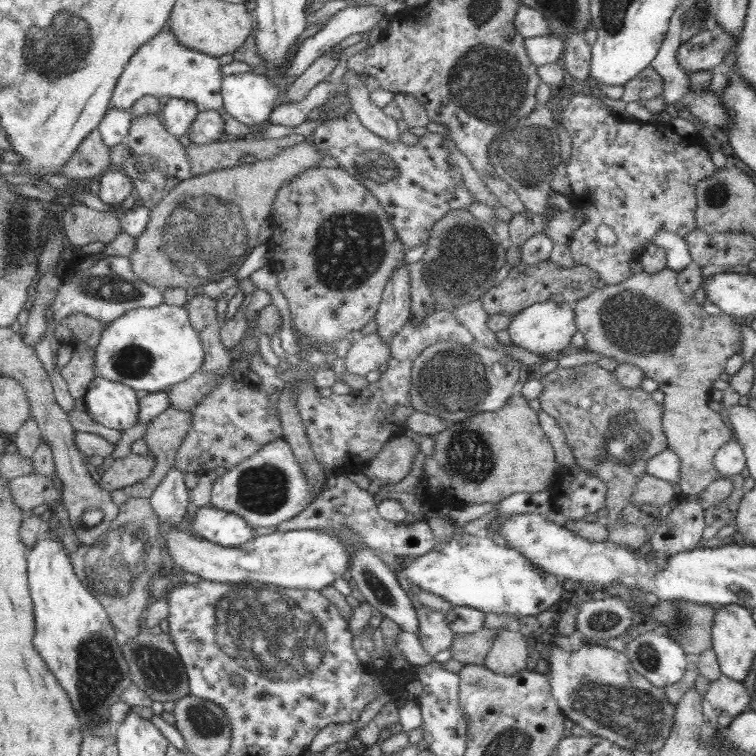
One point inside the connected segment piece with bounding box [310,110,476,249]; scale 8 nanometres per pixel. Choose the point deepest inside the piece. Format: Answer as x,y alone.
416,186

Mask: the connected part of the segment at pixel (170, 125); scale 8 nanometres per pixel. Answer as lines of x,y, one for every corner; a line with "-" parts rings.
170,98
168,103
162,106
158,116
170,134
180,137
188,132
198,113
194,102
182,98

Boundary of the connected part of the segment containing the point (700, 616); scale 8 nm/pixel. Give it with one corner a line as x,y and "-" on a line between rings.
655,601
651,609
651,616
661,624
661,630
665,635
668,638
673,638
674,642
682,647
689,659
695,659
712,646
713,636
711,630
715,607
688,601

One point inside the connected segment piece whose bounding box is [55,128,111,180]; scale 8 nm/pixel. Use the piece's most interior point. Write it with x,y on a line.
92,157

